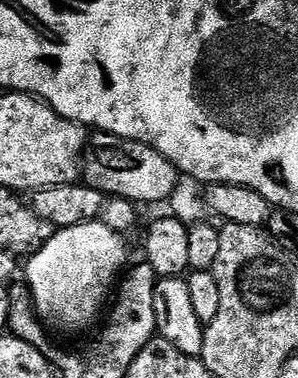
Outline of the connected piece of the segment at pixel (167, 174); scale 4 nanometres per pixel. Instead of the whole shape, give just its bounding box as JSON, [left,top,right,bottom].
[83,132,179,205]

